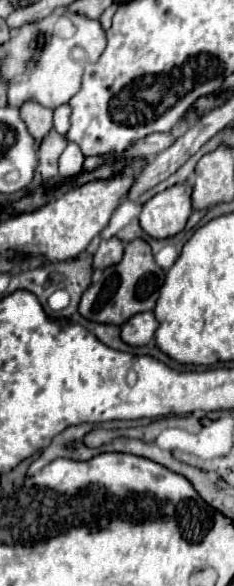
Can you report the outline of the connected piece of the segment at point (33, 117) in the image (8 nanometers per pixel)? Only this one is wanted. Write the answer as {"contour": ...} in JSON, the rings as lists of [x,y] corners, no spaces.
{"contour":[[[25,102],[21,106],[21,118],[27,124],[27,130],[33,136],[37,146],[53,128],[53,110],[47,110],[45,106],[39,106],[37,102]]]}

